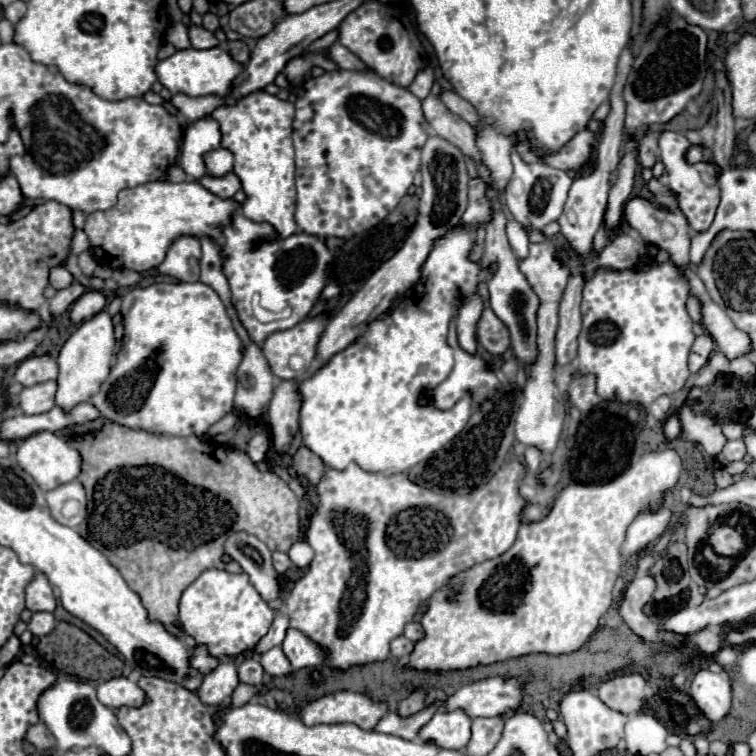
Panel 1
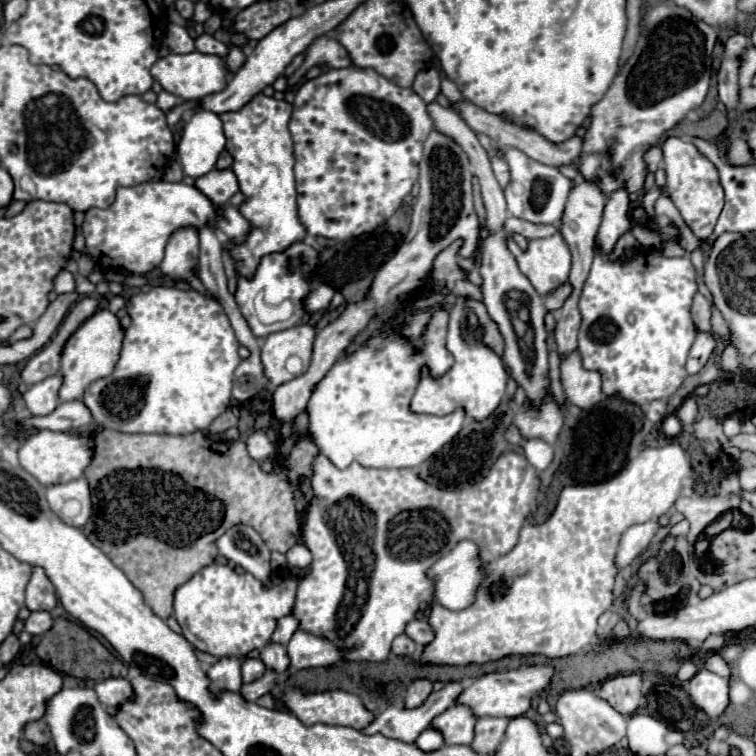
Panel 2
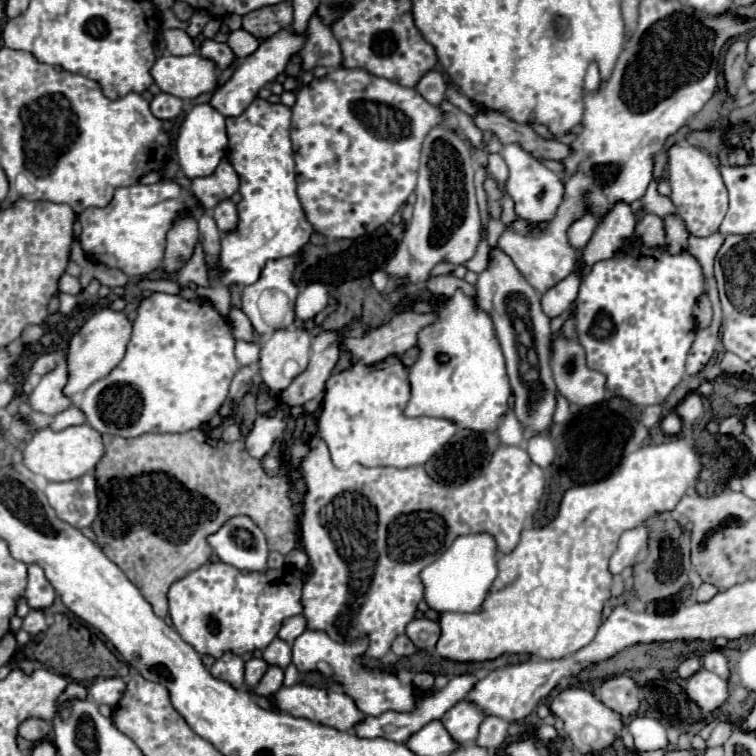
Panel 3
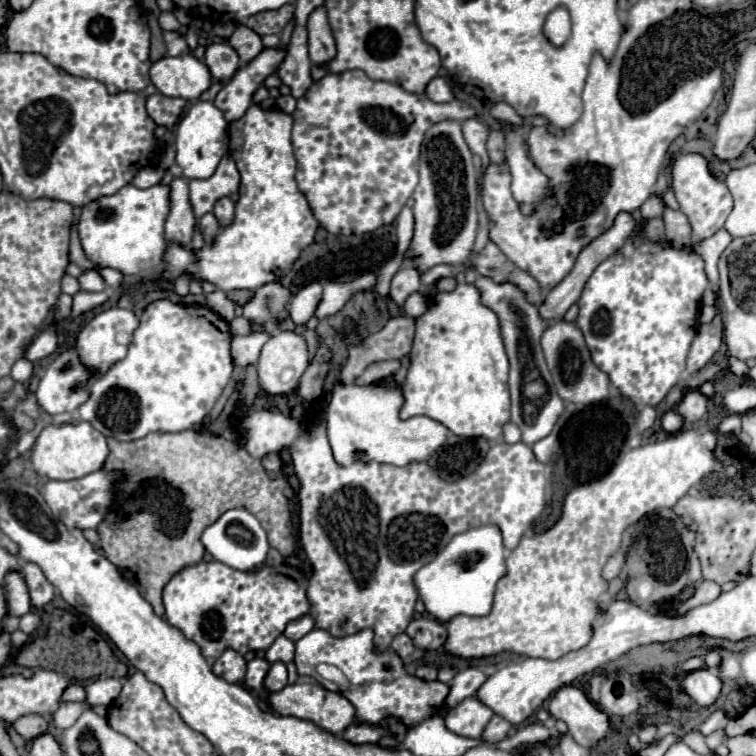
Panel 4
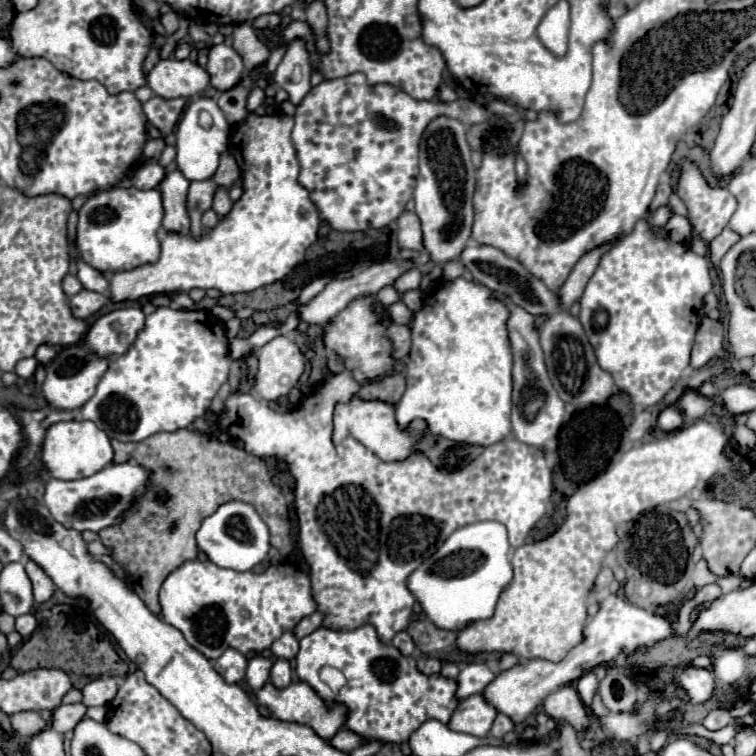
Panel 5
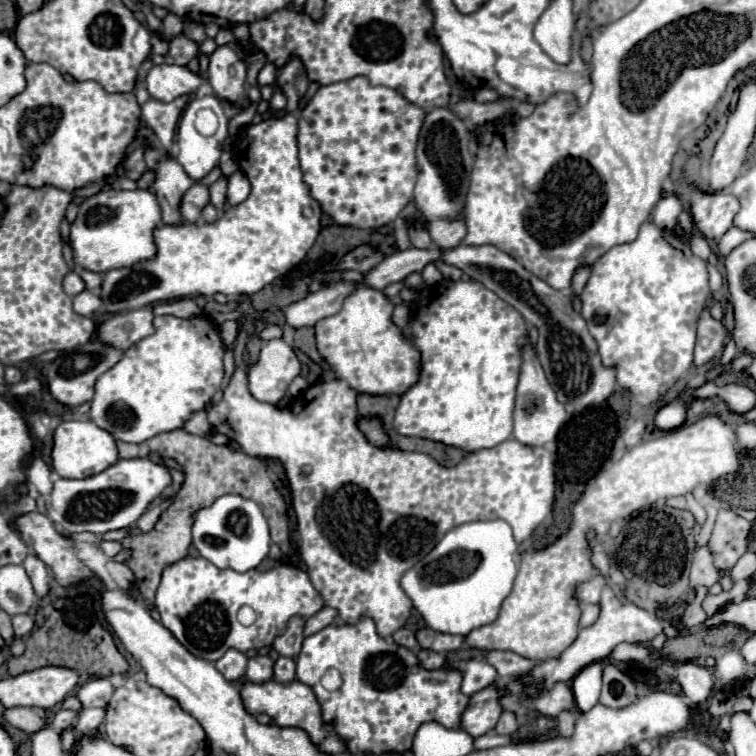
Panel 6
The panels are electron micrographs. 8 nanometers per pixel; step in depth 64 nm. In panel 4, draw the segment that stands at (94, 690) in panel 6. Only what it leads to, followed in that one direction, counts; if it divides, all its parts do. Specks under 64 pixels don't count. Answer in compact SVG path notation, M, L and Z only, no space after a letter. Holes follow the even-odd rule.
M98 678L86 688L88 694L86 702L90 706L98 706L98 704L110 706L118 698L120 690L122 690L122 682L118 678Z

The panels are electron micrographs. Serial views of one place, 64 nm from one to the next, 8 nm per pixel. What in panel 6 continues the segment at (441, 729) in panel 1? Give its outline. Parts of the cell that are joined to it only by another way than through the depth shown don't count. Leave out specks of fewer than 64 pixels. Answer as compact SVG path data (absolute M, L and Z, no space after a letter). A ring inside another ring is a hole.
M496 684L472 694L466 710L462 712L460 728L474 738L490 732L502 714L498 700L500 696L502 696L502 688L498 688Z

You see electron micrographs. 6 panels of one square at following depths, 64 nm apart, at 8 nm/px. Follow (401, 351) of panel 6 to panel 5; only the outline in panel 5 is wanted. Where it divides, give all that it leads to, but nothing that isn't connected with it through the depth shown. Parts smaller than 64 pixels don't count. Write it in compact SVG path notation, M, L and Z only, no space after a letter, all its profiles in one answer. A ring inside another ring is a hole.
M364 296L364 298L352 300L352 304L348 304L348 308L344 308L344 312L340 312L336 318L332 318L332 322L328 324L326 334L324 334L324 344L344 358L346 370L352 370L354 378L360 380L362 384L372 376L394 372L392 370L394 358L390 358L392 346L390 346L390 340L384 340L386 326L382 324L382 318L374 312L374 308L372 308L374 302L378 302L374 296Z

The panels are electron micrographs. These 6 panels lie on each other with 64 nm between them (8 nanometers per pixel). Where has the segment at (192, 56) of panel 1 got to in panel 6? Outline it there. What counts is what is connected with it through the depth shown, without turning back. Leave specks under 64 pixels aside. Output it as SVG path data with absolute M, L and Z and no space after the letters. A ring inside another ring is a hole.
M160 64L146 76L146 88L152 98L160 102L172 102L182 94L194 94L206 82L204 76L192 72L188 66Z

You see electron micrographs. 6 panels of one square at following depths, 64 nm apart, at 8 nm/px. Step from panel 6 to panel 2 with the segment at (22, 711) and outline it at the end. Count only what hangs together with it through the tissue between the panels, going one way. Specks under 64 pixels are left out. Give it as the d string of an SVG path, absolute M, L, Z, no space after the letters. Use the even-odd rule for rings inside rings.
M36 720L36 722L30 722L26 728L24 728L24 738L30 740L34 746L38 748L44 748L52 736L50 736L50 728L44 720Z

